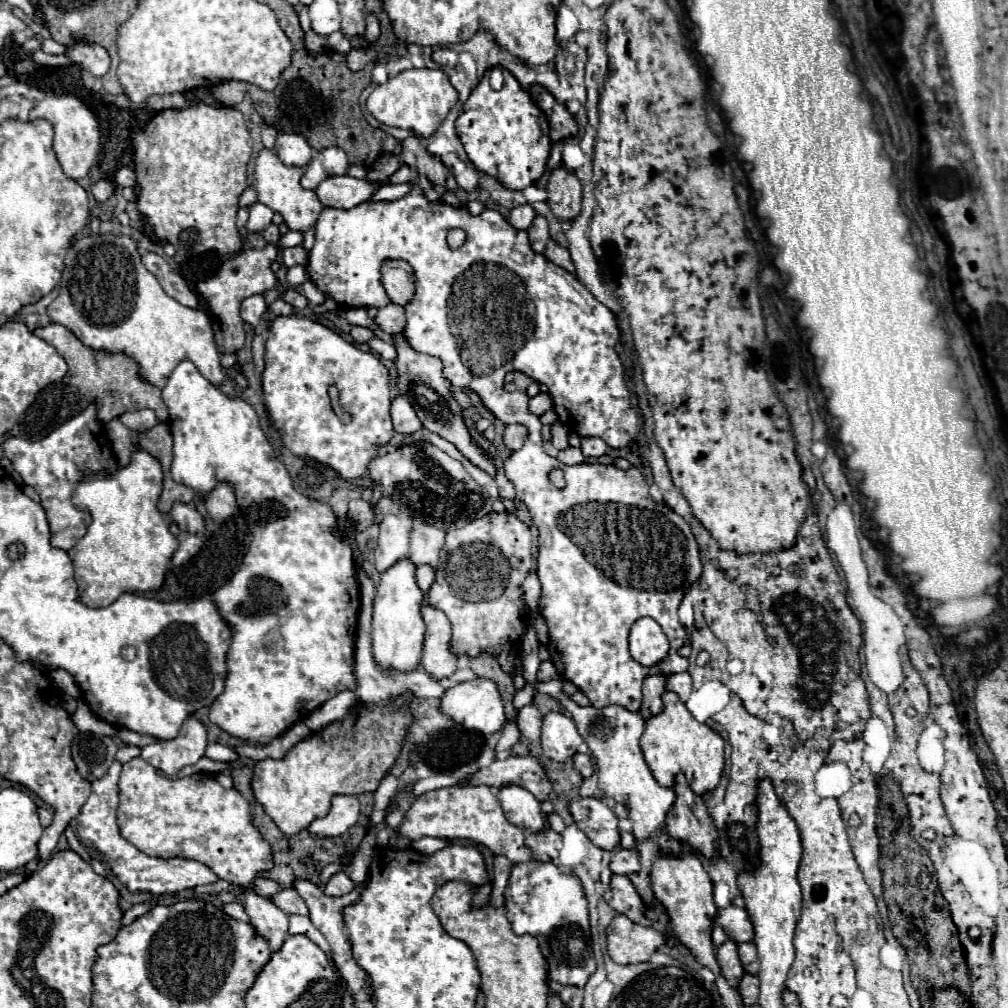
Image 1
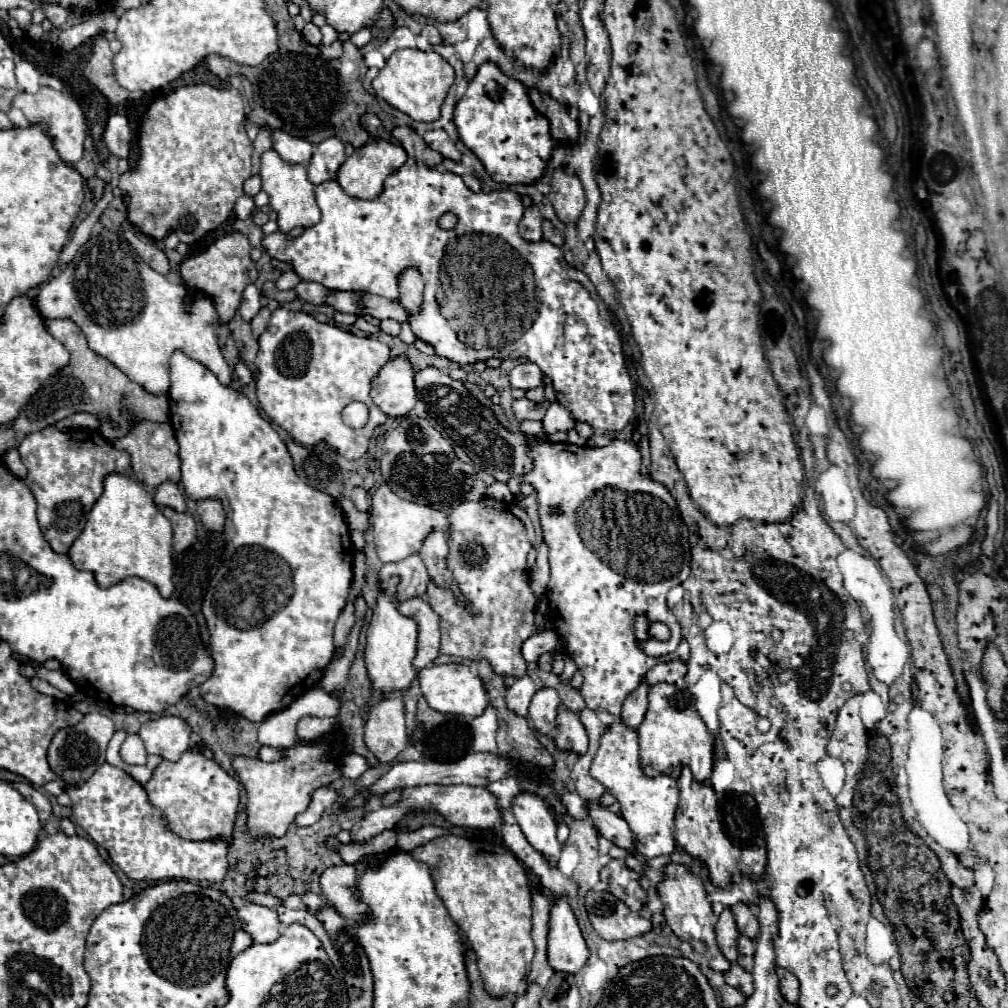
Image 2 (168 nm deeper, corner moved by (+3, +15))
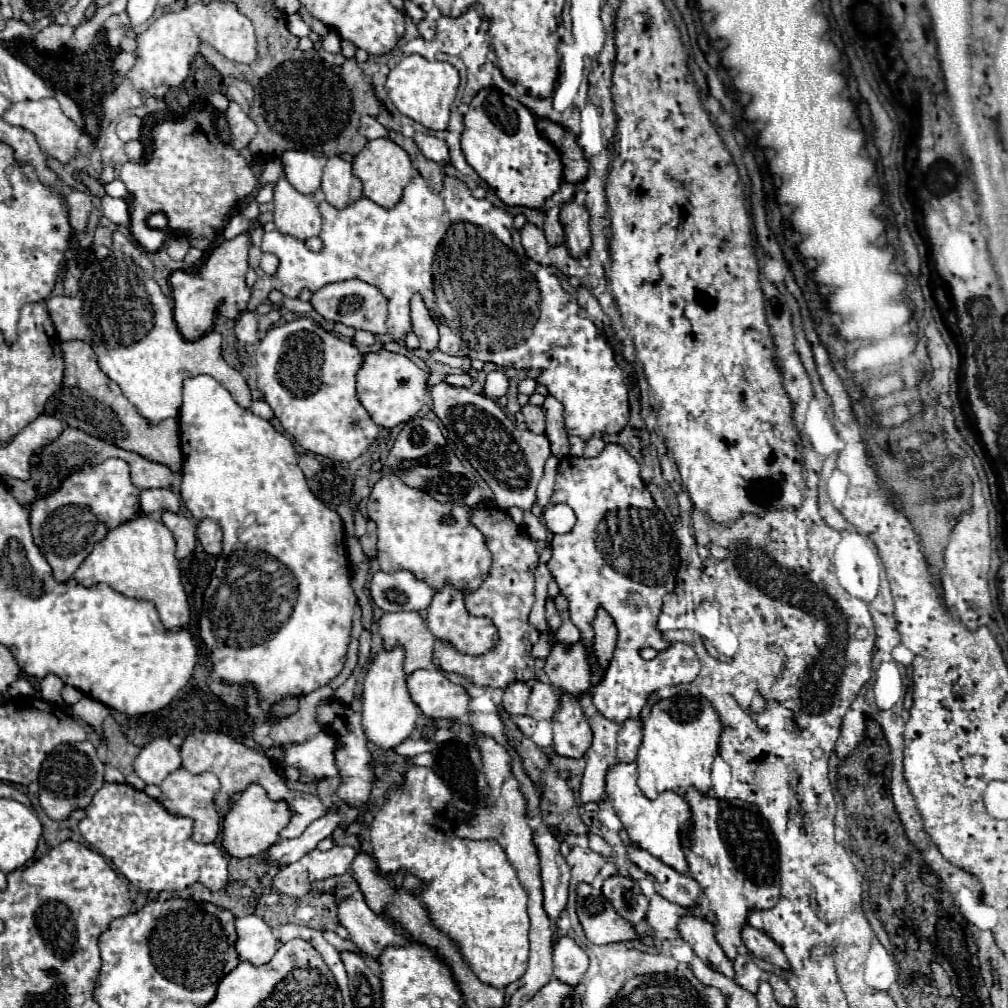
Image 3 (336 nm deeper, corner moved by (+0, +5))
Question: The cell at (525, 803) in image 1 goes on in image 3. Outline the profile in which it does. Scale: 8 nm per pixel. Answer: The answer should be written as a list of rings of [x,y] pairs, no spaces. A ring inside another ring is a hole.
[[[550,828],[534,830],[534,844],[540,858],[544,910],[548,918],[556,920],[560,910],[566,906],[570,870],[564,856],[560,854],[560,842],[554,838]]]

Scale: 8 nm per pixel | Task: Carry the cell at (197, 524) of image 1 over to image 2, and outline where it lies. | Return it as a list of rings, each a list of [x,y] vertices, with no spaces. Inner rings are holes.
[[[165,482],[165,484],[159,484],[155,488],[155,494],[153,494],[153,502],[157,506],[169,506],[177,512],[185,512],[187,504],[185,504],[185,496],[183,492],[179,490],[179,486],[175,482]]]

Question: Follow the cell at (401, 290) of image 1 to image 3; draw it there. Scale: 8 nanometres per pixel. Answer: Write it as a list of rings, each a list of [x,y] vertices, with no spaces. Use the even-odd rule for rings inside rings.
[[[414,294],[410,300],[410,318],[412,318],[412,332],[420,340],[420,348],[424,350],[436,350],[438,342],[438,328],[428,312],[428,308],[422,302],[420,294]]]

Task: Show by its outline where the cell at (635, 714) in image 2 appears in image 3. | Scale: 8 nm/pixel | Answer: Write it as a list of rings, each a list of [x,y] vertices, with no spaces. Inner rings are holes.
[[[628,718],[620,724],[618,732],[618,762],[634,762],[642,746],[642,720]]]

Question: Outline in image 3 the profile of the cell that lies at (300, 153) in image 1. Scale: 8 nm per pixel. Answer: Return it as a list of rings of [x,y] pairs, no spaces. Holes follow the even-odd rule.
[[[286,150],[282,152],[280,158],[284,164],[284,174],[296,190],[304,194],[314,194],[320,188],[320,178],[326,158],[316,158],[300,150]]]

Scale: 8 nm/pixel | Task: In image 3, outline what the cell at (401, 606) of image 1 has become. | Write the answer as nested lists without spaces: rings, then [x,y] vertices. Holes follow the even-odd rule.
[[[394,646],[390,650],[382,648],[378,656],[372,660],[366,678],[364,678],[364,694],[362,694],[362,728],[366,738],[370,738],[376,746],[384,750],[392,750],[392,746],[406,740],[416,724],[418,706],[408,694],[406,672],[404,672],[404,648]]]

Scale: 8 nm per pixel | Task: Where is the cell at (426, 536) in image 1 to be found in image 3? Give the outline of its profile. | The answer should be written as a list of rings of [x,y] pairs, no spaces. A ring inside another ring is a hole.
[[[446,584],[434,592],[432,604],[428,606],[426,622],[428,622],[428,628],[432,630],[432,634],[436,638],[452,642],[460,652],[466,652],[466,654],[484,654],[492,646],[496,646],[496,642],[498,642],[496,626],[492,624],[492,620],[472,616],[464,604],[464,592],[452,584]]]

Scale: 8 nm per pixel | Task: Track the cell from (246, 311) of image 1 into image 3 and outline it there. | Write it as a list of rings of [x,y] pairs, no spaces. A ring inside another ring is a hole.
[[[244,310],[238,320],[236,320],[236,326],[234,326],[234,332],[236,332],[236,338],[244,344],[256,344],[258,342],[258,328],[256,328],[256,322],[258,322],[258,316],[256,312],[250,312],[250,310]]]

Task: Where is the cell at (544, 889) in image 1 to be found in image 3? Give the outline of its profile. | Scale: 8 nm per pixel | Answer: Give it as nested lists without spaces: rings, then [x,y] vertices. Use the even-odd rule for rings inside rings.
[[[562,936],[554,944],[554,978],[564,984],[576,986],[584,972],[588,970],[586,952],[570,938]]]

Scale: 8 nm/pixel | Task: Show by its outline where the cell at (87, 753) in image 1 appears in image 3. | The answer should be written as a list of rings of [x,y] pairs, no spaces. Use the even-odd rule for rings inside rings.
[[[90,740],[56,746],[42,764],[38,784],[40,784],[40,804],[46,810],[46,814],[54,820],[64,820],[76,808],[88,806],[94,792],[100,790],[104,784],[104,764],[98,760],[96,746]]]

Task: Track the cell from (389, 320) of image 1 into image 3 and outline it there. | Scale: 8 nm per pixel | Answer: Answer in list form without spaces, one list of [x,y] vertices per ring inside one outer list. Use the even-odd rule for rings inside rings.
[[[348,280],[348,282],[336,282],[320,288],[310,298],[312,308],[326,320],[342,322],[346,326],[352,326],[356,330],[368,330],[372,334],[386,334],[386,298],[380,294],[378,288],[360,282],[360,280]]]

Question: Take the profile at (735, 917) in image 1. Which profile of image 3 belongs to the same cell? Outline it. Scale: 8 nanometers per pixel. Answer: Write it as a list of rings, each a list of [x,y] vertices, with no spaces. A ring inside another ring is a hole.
[[[746,926],[742,930],[742,940],[746,944],[746,948],[756,956],[756,958],[762,958],[774,966],[780,966],[780,968],[788,968],[788,960],[784,956],[784,952],[780,950],[780,946],[776,946],[776,942],[772,942],[772,938],[768,938],[766,932],[762,930],[756,930],[752,926]]]

